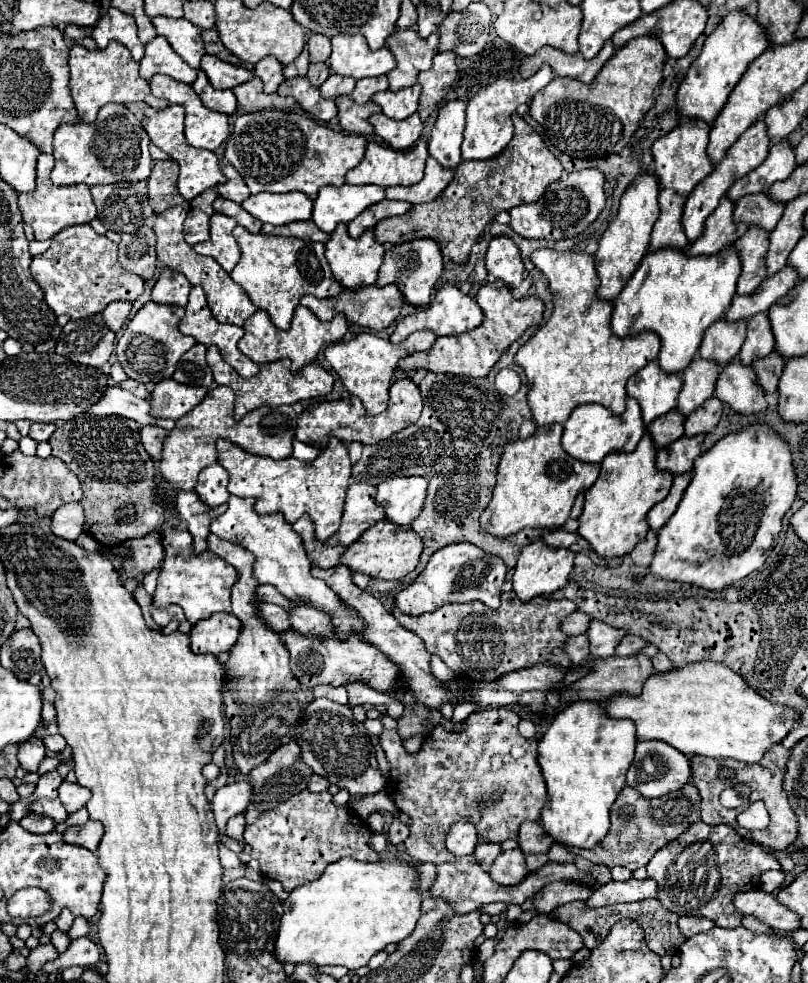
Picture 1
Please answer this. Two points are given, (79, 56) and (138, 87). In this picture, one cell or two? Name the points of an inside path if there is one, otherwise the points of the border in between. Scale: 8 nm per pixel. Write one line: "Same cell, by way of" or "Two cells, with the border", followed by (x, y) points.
Same cell, by way of (109, 65)

